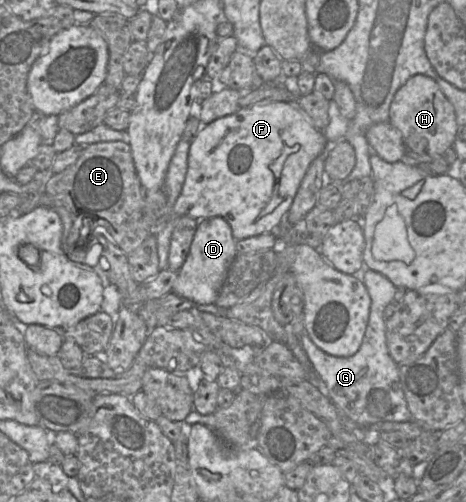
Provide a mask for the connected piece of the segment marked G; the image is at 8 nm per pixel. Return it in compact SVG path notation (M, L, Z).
M366 268L363 283L371 298L369 321L359 350L349 357L325 353L311 339L301 340L314 369L325 384L325 393L351 420L361 427L379 422L413 421L399 376L399 364L390 356L386 342L384 309L394 298L396 287L382 274Z

